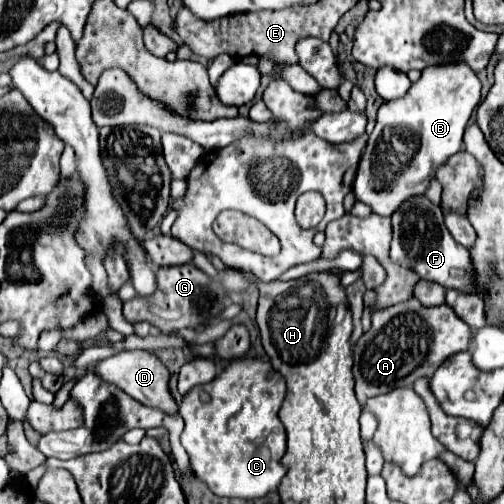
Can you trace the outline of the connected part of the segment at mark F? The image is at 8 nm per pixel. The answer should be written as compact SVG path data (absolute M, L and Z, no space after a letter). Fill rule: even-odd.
M411 196L393 212L391 222L393 222L391 260L395 264L415 270L423 280L431 280L445 288L455 288L459 292L467 292L483 300L483 294L487 294L487 290L475 284L477 274L471 262L471 254L447 232L443 212L437 204L433 204L425 196Z

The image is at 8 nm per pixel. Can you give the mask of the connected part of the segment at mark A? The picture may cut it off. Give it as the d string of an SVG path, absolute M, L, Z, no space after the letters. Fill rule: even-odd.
M419 300L395 304L387 310L373 314L373 324L357 344L353 354L355 392L361 406L365 400L377 394L385 394L391 388L409 388L419 376L433 376L439 364L463 350L471 348L471 328L447 306L425 308Z

